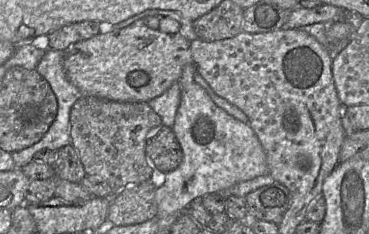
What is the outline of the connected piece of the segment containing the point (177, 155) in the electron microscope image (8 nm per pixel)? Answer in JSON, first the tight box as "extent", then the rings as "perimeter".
{"extent":[146,125,182,175],"perimeter":[[[162,125],[149,134],[146,139],[147,159],[158,175],[176,169],[182,161],[180,143],[170,127]]]}

